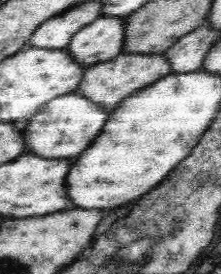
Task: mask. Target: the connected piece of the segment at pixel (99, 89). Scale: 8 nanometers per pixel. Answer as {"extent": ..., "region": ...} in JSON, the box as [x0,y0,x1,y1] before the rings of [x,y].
{"extent":[76,53,173,112],"region":[[[122,53],[112,60],[89,66],[84,72],[76,92],[91,100],[92,103],[104,106],[110,112],[110,108],[116,108],[116,104],[122,102],[126,96],[130,96],[130,93],[151,85],[154,81],[164,78],[164,76],[173,74],[169,63],[170,61],[166,60],[164,55]]]}

